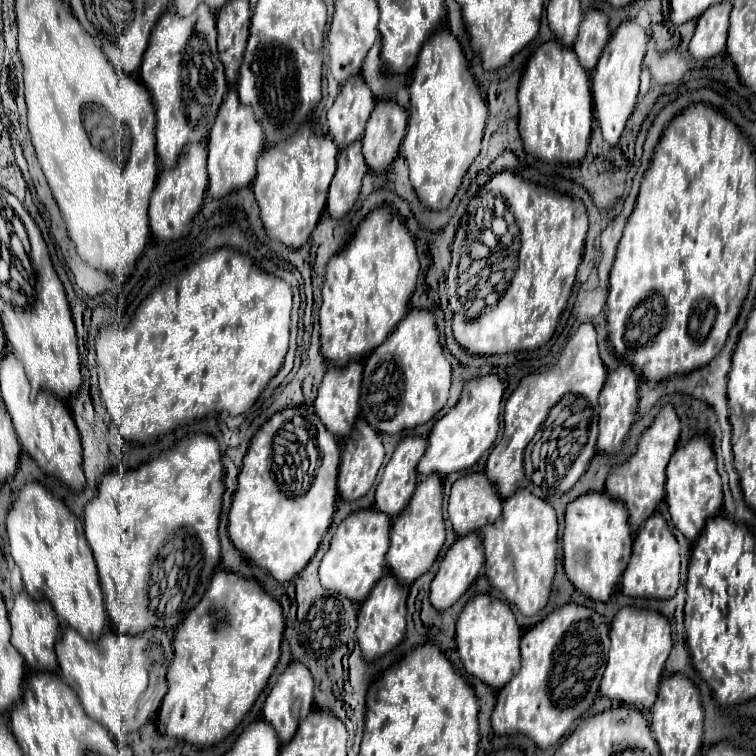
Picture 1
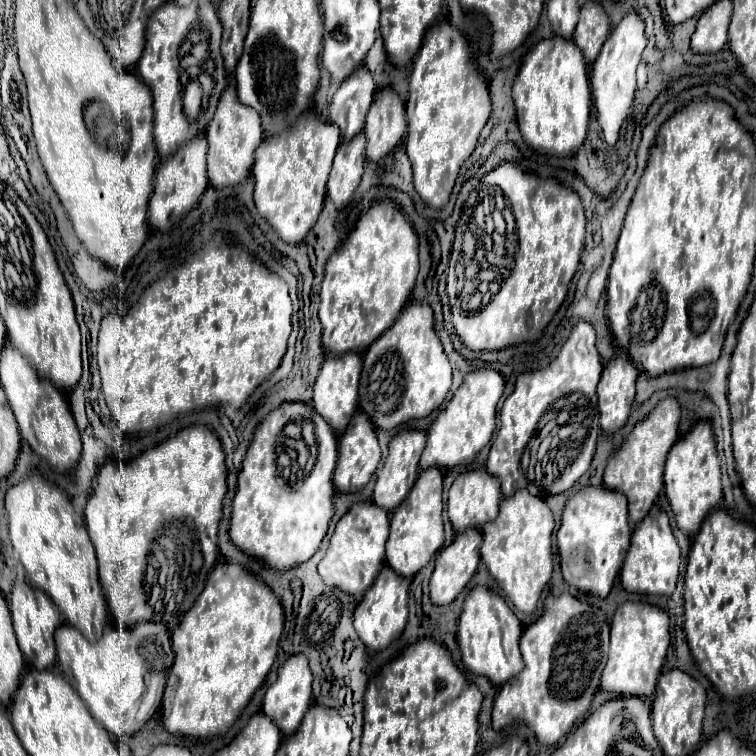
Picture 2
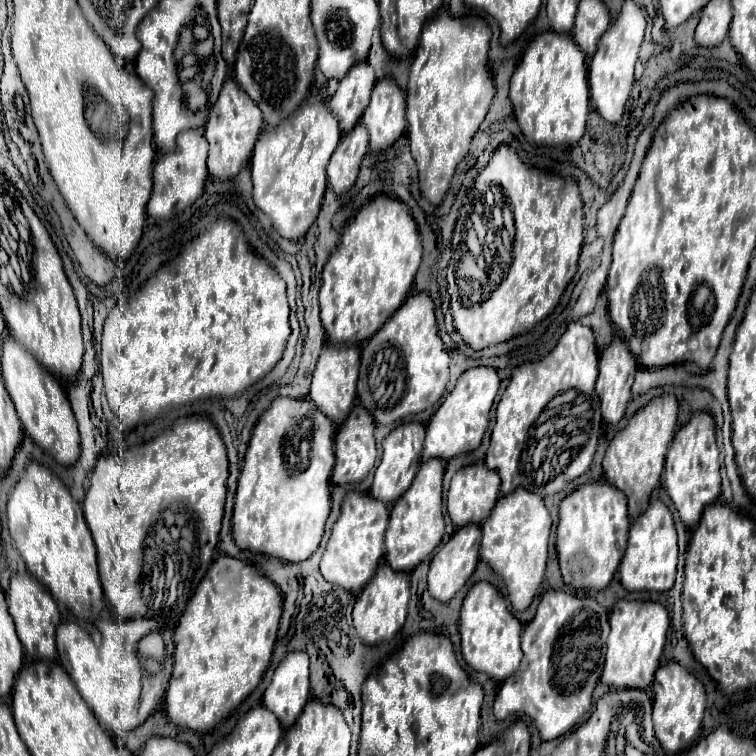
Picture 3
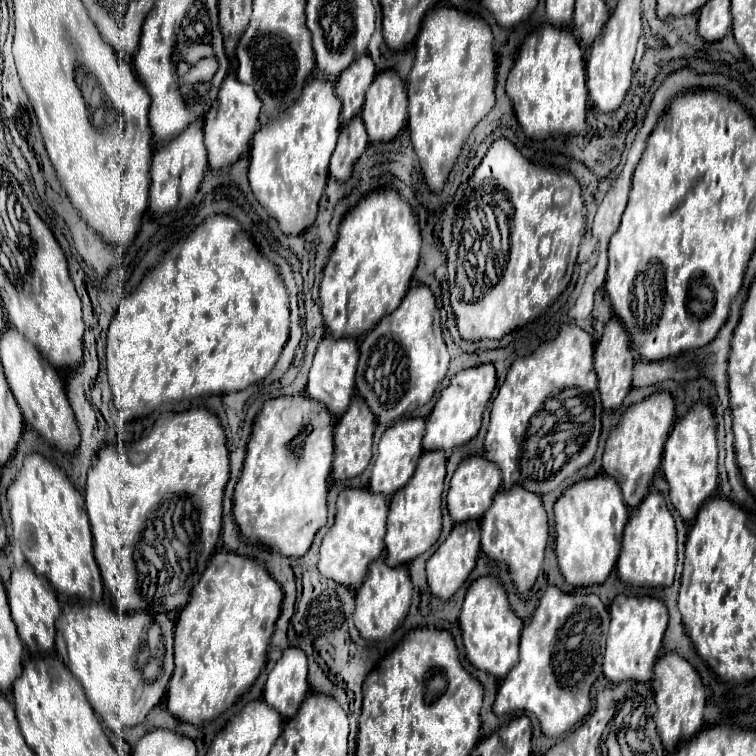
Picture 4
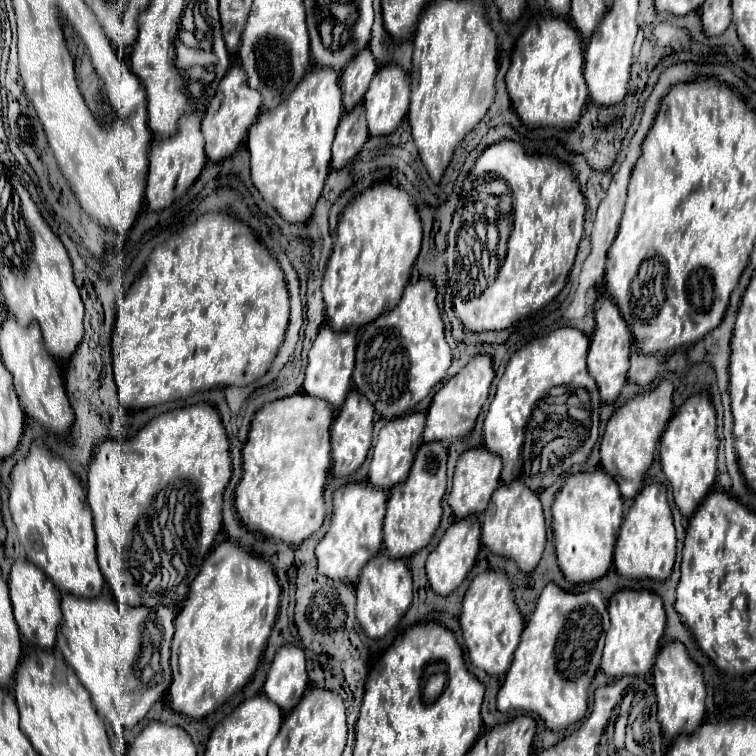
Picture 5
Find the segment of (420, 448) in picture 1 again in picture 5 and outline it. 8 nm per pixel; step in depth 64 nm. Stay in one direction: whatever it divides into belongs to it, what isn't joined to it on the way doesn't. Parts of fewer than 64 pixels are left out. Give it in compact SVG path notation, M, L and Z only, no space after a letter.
M412 412L412 414L406 414L400 420L388 420L382 426L378 440L374 444L374 450L372 450L372 462L370 462L370 474L368 474L368 480L376 488L390 490L400 480L406 480L408 468L412 466L412 456L414 456L416 448L422 444L424 420L426 420L426 416L422 412Z

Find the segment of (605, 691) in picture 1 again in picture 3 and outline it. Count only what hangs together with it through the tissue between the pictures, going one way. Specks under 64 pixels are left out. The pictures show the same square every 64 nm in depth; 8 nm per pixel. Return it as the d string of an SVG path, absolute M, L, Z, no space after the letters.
M618 600L610 612L610 636L608 636L608 650L606 662L602 668L602 682L610 688L646 688L654 680L654 672L660 666L662 648L666 642L668 632L668 610L658 602L640 602L640 600Z

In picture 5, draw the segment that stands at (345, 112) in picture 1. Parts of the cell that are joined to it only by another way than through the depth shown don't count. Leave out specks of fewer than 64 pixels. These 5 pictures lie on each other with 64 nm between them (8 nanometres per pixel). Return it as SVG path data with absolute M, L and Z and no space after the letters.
M364 48L362 52L358 52L344 68L342 72L342 90L344 90L344 108L352 108L356 104L362 102L372 76L376 74L378 66L374 60L374 54Z

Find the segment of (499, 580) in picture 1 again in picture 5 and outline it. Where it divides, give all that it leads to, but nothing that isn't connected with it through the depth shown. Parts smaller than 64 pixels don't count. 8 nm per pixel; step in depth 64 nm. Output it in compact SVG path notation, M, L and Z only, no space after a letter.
M512 480L512 484L498 484L482 516L482 544L486 544L494 554L512 558L520 570L532 572L546 544L546 526L538 494L526 488L520 480Z

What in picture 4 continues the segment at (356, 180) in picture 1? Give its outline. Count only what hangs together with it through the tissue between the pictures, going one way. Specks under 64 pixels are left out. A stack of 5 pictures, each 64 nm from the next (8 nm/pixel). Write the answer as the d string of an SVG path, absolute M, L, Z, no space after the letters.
M356 114L342 130L330 160L330 176L336 180L348 180L352 174L354 162L368 146L368 132L362 120L362 114Z

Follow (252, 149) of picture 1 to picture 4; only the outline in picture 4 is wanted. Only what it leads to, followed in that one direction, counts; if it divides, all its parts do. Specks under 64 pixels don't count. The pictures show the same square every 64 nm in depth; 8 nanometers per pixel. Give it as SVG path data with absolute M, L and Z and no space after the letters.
M228 74L224 82L220 84L220 92L208 114L204 116L204 138L206 138L206 150L208 150L208 162L214 170L224 170L230 164L234 164L244 152L250 148L252 132L256 132L258 116L260 116L262 102L256 96L252 86L246 86L238 82L236 74Z

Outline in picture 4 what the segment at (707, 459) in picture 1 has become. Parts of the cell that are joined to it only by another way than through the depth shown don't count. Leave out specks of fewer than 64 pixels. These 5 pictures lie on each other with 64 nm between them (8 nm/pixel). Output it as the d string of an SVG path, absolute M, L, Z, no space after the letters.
M696 402L694 406L690 406L684 418L676 420L676 424L672 426L662 454L662 472L670 484L670 500L686 522L694 520L698 508L706 502L706 498L714 496L718 488L716 462L716 418L710 406L706 406L704 402Z

